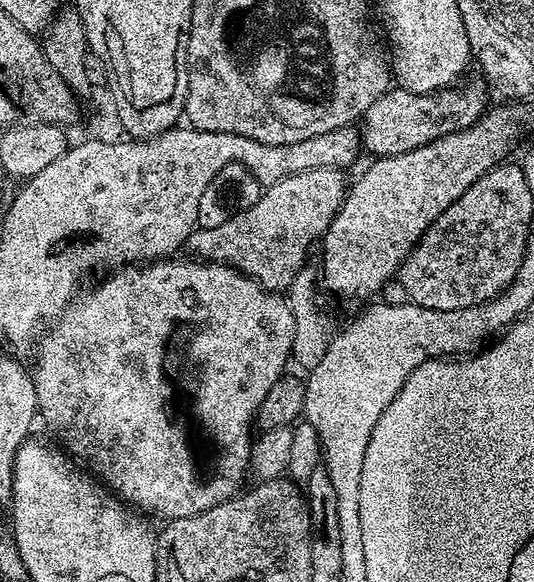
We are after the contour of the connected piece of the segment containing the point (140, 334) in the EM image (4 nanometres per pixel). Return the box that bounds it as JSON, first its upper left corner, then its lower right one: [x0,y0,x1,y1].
[30,259,296,522]

